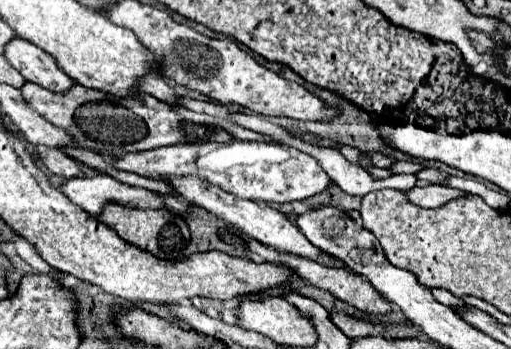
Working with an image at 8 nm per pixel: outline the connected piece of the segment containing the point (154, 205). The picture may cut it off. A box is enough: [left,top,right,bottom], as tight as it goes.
[62,175,190,217]

